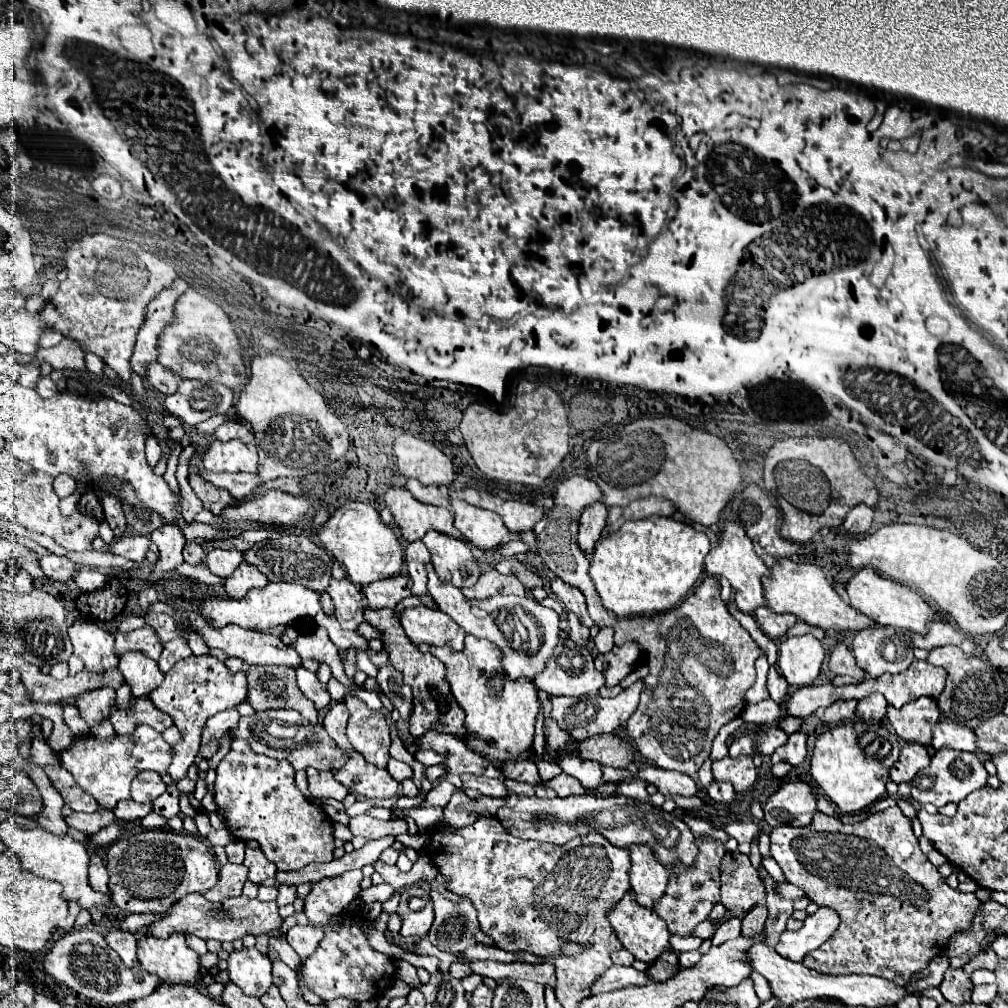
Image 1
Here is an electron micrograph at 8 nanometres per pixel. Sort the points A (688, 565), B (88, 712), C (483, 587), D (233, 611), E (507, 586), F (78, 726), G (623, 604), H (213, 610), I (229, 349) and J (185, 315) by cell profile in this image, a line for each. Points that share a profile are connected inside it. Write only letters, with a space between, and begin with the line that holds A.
A G
B
C E
D H
F
I J

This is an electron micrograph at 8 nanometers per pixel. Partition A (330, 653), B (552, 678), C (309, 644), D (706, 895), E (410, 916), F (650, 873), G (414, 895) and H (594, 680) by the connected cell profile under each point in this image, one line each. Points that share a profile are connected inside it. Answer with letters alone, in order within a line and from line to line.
A C
B H
D
E G
F

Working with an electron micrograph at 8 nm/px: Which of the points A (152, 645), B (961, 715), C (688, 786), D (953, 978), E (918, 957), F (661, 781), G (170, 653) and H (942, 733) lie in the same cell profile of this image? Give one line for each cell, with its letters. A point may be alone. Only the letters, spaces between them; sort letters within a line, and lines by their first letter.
A
B
C F
D
E
G
H

